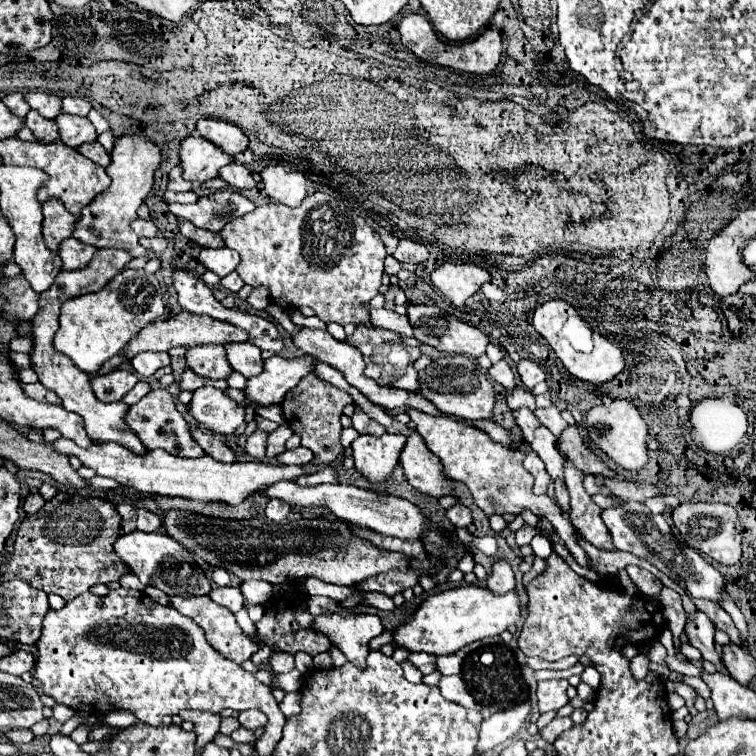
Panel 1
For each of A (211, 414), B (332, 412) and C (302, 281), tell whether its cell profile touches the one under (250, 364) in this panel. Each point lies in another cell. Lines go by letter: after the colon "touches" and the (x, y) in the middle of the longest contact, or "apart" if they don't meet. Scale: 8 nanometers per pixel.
A: apart
B: apart
C: apart

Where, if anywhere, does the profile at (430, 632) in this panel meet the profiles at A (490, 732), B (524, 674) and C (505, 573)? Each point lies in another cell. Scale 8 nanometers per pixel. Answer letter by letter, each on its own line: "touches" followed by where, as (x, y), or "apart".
A: apart
B: touches (477, 640)
C: touches (496, 592)

